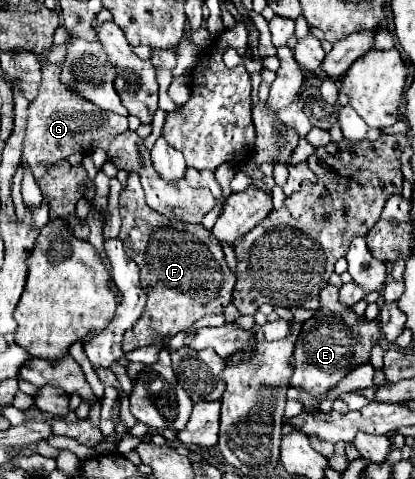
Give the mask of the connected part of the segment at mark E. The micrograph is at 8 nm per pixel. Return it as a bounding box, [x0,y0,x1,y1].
[292,285,380,395]

